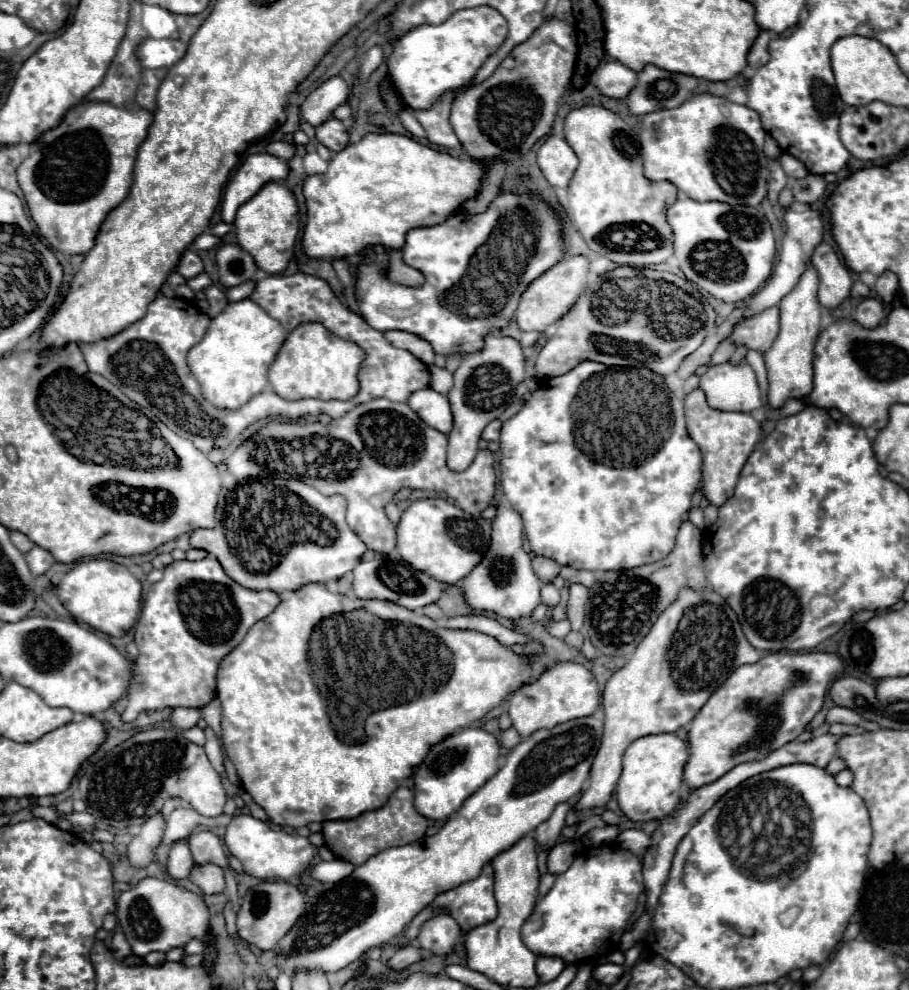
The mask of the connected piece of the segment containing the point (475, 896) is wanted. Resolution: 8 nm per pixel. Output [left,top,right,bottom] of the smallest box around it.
[433,863,497,931]

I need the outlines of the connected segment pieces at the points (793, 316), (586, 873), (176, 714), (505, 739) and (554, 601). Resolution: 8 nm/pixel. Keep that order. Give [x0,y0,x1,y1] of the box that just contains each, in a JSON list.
[[765,265,821,409],[523,847,643,963],[171,707,201,729],[501,727,520,749],[541,583,561,609]]

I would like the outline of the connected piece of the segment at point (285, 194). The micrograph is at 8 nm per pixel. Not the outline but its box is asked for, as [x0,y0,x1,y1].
[233,183,299,275]

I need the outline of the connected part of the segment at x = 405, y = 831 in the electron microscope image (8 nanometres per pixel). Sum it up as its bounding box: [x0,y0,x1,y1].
[323,787,429,865]

